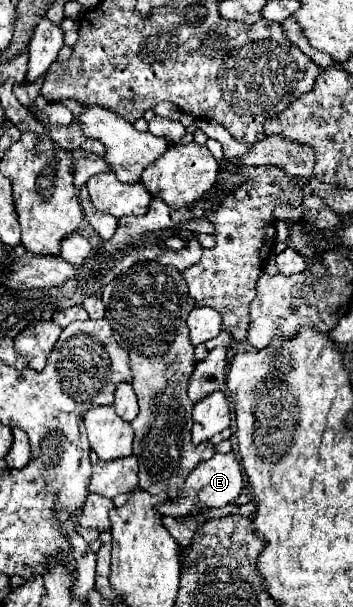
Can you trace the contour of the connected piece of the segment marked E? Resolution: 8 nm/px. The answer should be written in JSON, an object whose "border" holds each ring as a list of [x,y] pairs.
{"border":[[[216,452],[210,460],[206,462],[200,462],[192,474],[188,476],[182,492],[180,492],[180,498],[176,502],[164,502],[160,504],[160,512],[164,516],[184,516],[188,512],[194,512],[198,508],[212,508],[212,506],[226,506],[230,502],[234,502],[242,490],[244,490],[246,482],[244,482],[244,470],[240,466],[240,462],[234,458],[232,452],[228,454],[220,454]]]}

